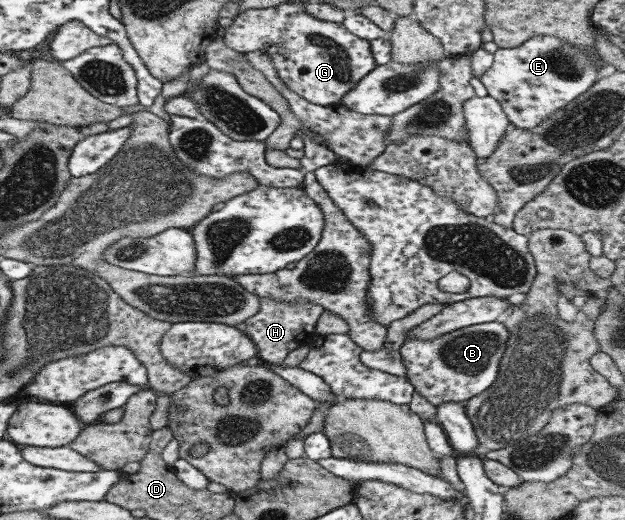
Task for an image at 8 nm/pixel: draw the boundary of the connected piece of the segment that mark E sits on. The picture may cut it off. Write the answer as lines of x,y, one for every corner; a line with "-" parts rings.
538,35
520,46
493,52
493,63
480,76
488,94
496,99
512,126
531,129
559,108
584,94
599,78
599,68
590,53
552,35

